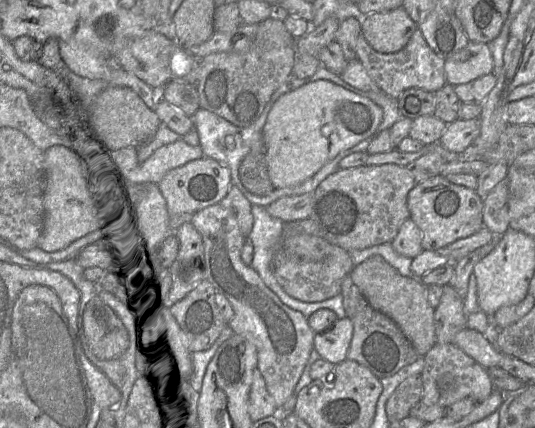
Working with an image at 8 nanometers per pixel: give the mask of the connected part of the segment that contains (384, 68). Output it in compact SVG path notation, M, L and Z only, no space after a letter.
M418 28L407 44L395 53L377 52L361 34L357 41L356 58L362 63L380 91L393 99L397 99L408 88L421 88L436 92L447 83L444 70L445 59L430 48Z

